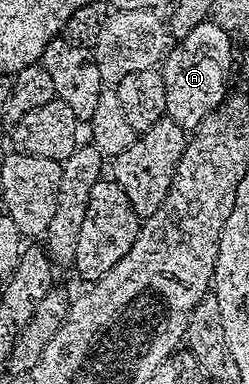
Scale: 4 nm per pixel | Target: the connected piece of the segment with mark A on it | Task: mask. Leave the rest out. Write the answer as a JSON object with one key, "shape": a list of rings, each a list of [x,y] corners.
{"shape":[[[210,20],[197,24],[178,44],[166,51],[161,63],[165,80],[166,117],[178,124],[182,130],[194,132],[204,120],[228,97],[227,81],[231,78],[231,38]]]}

